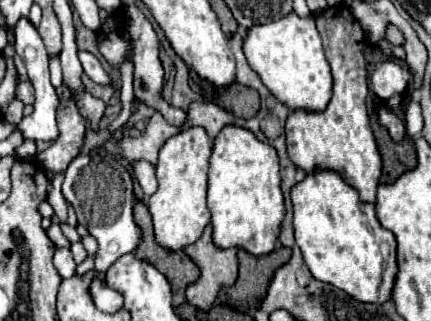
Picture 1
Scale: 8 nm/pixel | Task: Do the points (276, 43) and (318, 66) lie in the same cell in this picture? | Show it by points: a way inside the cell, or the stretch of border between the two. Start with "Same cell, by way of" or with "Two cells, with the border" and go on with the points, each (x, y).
Same cell, by way of (296, 46)

